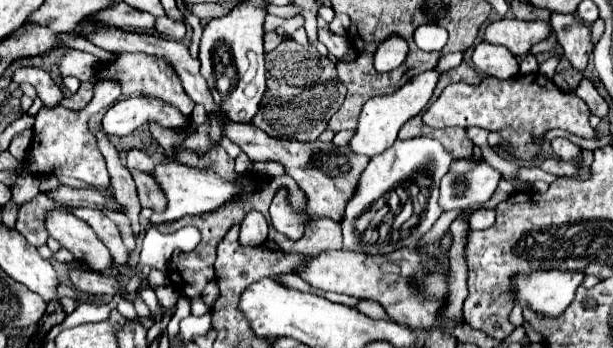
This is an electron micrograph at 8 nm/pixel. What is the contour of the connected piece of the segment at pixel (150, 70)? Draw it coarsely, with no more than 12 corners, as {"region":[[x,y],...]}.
{"region":[[117,55],[101,77],[123,95],[153,95],[191,115],[175,71],[149,55]]}

